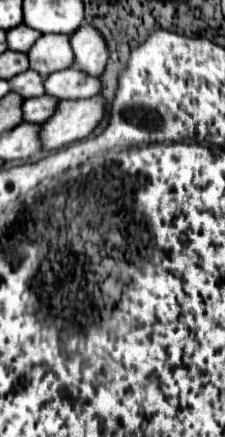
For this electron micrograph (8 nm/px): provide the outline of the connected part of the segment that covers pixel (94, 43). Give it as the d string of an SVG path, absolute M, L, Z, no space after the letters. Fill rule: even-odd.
M82 25L70 37L76 61L74 65L88 75L102 75L108 61L108 45L100 31L92 25Z

